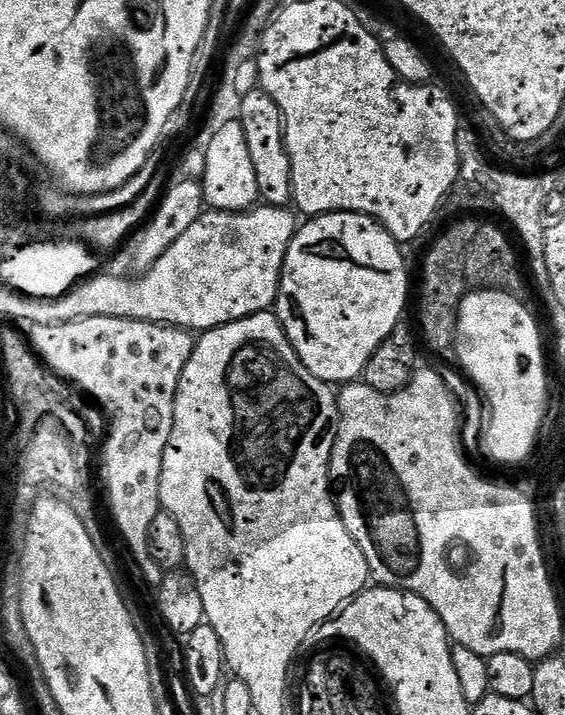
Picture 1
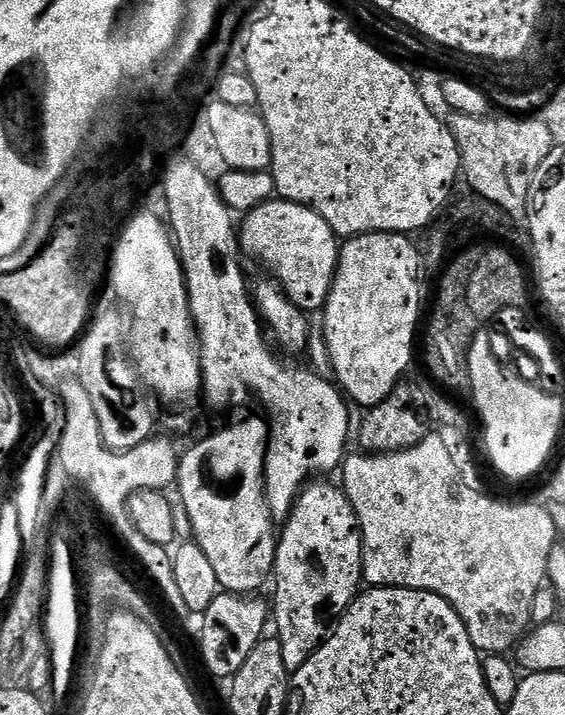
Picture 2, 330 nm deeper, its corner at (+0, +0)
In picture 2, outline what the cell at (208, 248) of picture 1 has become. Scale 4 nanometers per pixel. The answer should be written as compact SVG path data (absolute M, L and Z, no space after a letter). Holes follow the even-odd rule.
M271 198L258 205L243 217L244 225L238 228L238 241L241 249L256 260L261 260L269 268L271 275L280 283L285 294L306 314L319 313L332 289L336 277L336 267L340 261L341 245L332 227L313 208L295 204L283 198Z

